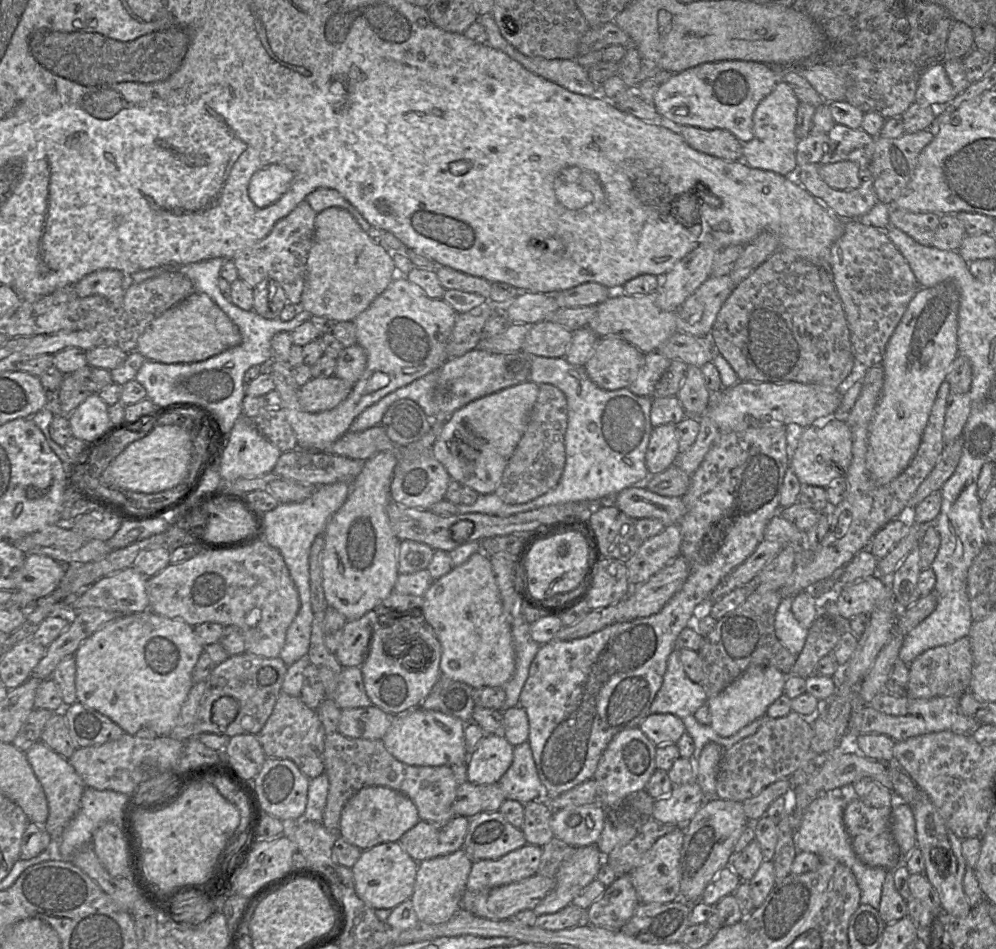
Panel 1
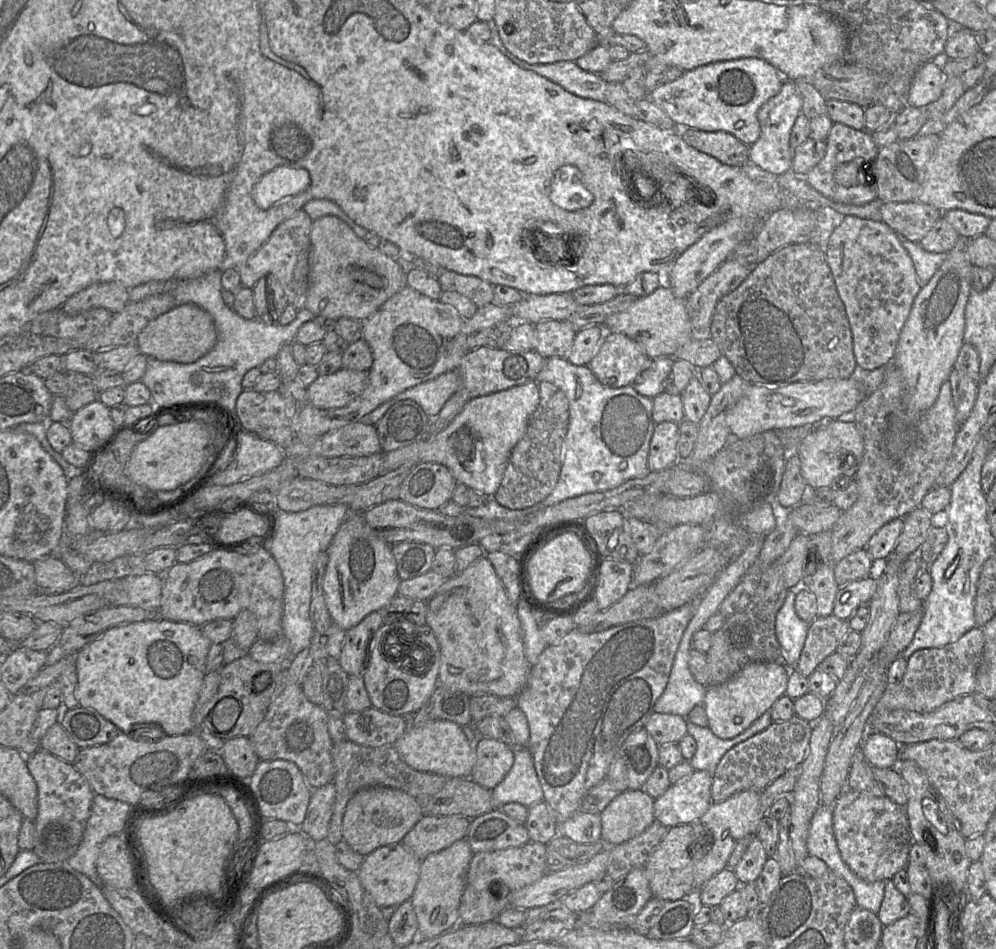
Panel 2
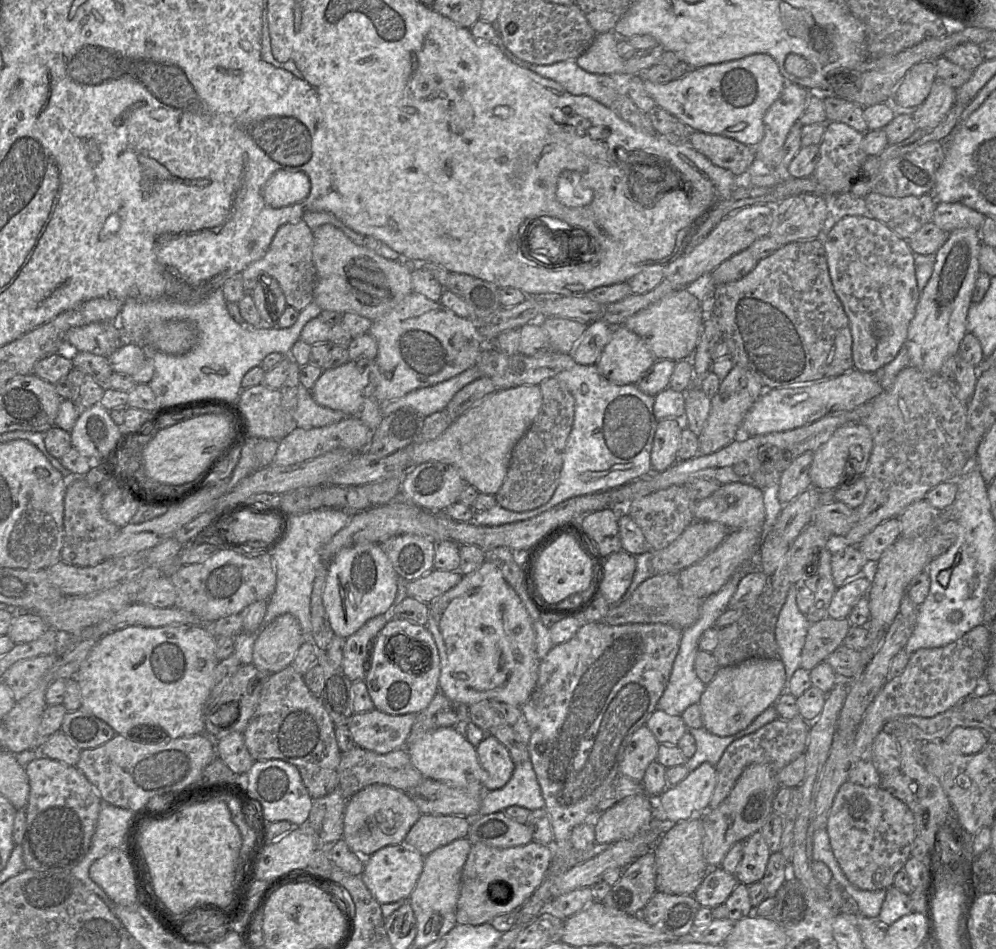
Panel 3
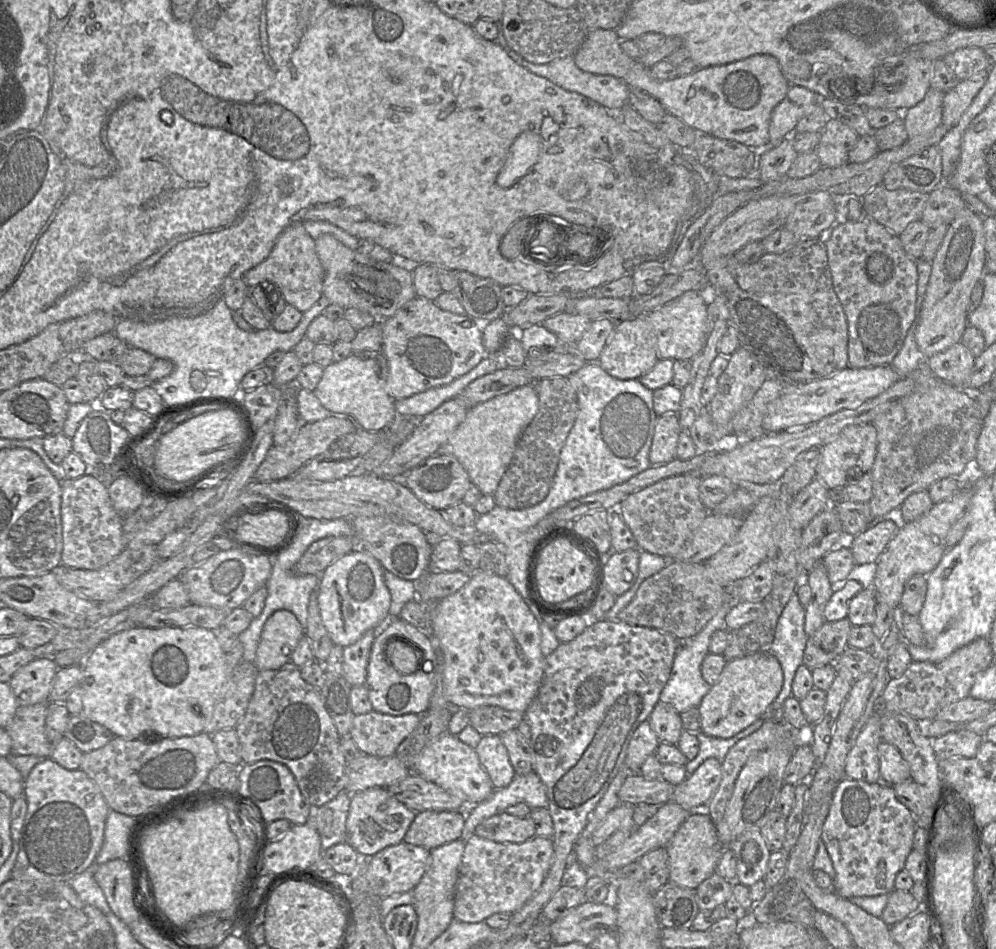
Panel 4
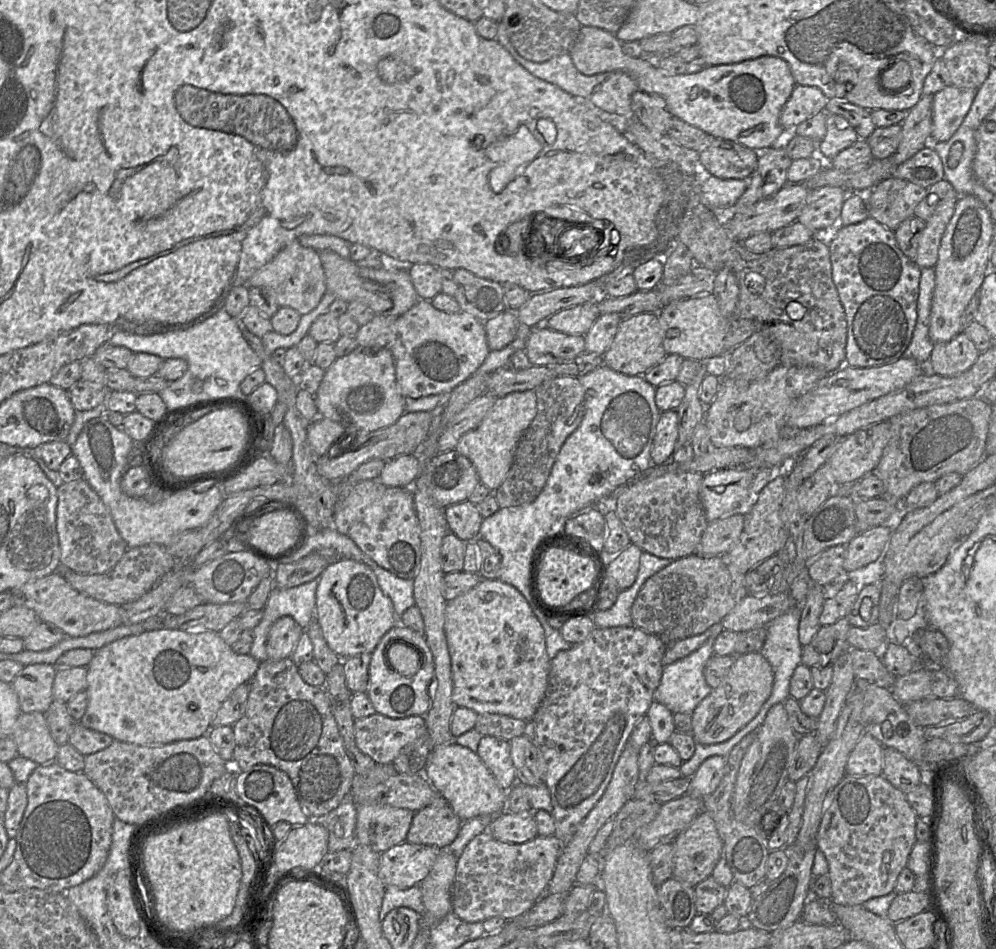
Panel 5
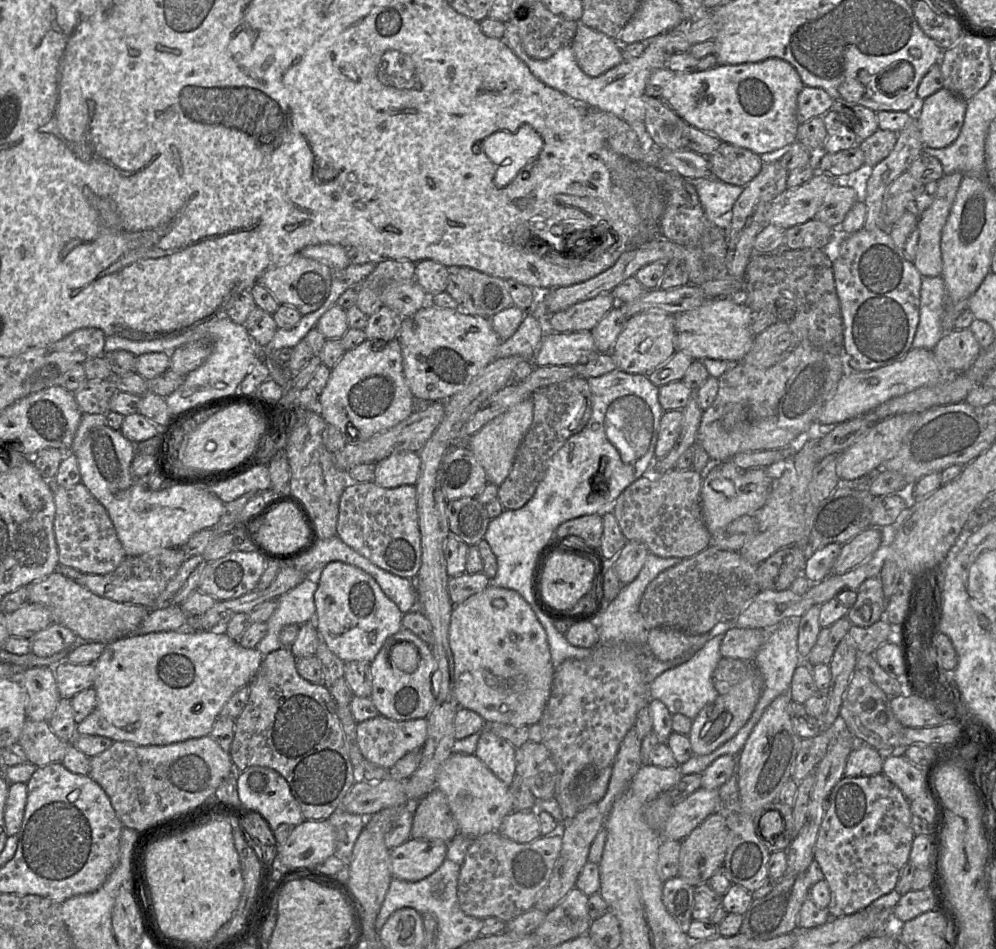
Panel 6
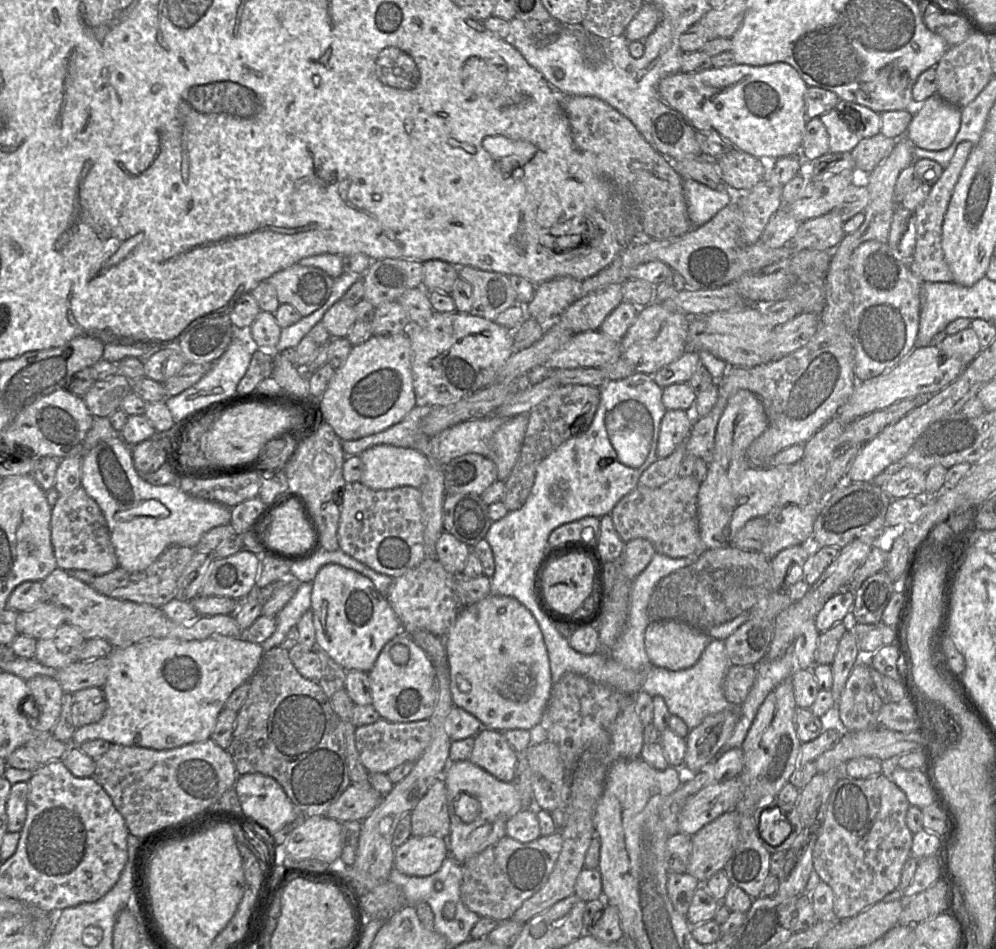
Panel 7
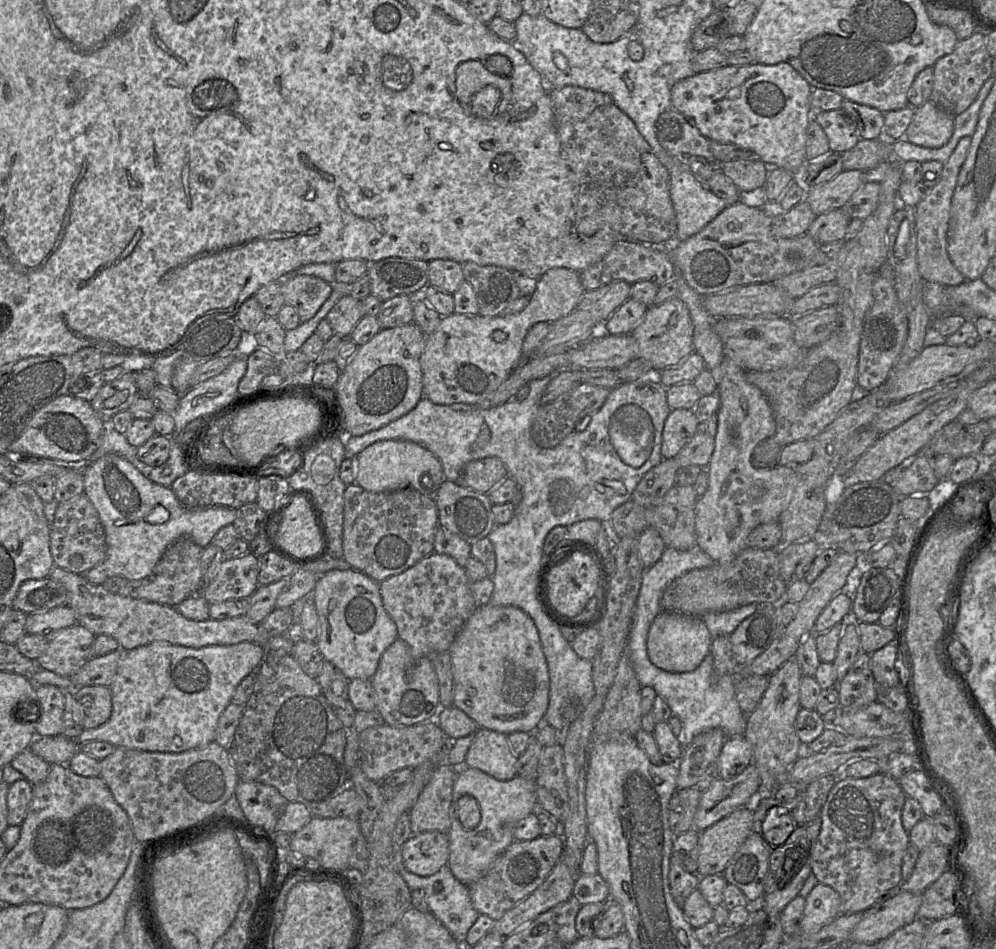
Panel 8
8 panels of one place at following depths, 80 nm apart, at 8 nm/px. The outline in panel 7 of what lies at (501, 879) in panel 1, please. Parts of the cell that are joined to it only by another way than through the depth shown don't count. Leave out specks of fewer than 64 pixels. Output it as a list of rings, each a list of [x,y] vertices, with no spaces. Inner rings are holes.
[[[559,831],[547,836],[541,835],[536,840],[527,843],[522,843],[508,836],[503,837],[462,864],[462,902],[480,917],[491,917],[498,922],[511,919],[523,902],[546,883],[559,857],[561,848],[562,837]]]

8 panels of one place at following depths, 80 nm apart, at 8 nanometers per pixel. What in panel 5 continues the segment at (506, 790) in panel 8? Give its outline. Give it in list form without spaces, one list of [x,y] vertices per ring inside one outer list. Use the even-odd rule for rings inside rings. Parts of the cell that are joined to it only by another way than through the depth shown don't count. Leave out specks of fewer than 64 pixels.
[[[455,739],[447,744],[434,747],[425,766],[424,776],[462,821],[507,811],[508,791],[498,784],[477,753],[457,744]]]

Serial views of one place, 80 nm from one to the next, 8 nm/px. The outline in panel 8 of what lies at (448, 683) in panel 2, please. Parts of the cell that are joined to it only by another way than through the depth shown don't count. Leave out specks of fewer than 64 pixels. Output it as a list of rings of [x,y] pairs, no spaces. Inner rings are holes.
[[[479,606],[458,632],[448,653],[453,665],[453,706],[473,719],[479,728],[505,735],[513,732],[532,734],[544,723],[550,691],[548,665],[538,630],[523,610],[514,606]]]

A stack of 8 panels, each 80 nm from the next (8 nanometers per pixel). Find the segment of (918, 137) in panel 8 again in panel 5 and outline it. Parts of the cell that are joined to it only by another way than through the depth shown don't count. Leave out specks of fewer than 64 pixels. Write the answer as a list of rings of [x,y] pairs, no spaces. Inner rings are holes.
[[[947,86],[933,95],[932,141],[947,141],[968,113],[977,89]]]

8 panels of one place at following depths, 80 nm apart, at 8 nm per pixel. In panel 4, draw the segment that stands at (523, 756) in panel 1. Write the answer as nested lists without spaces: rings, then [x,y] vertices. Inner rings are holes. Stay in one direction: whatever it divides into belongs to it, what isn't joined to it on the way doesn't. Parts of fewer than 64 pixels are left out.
[[[534,771],[525,775],[516,774],[507,787],[497,789],[487,800],[469,806],[466,809],[461,839],[466,841],[470,836],[475,835],[476,827],[484,820],[505,812],[508,807],[517,803],[525,803],[532,810],[548,808],[545,786]]]

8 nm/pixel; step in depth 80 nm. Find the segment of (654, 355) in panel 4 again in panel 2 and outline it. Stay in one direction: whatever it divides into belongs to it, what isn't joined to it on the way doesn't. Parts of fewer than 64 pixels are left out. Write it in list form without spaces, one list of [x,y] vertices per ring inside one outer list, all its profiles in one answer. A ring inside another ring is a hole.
[[[606,332],[588,367],[602,384],[620,388],[631,385],[649,360],[635,340],[624,334]]]

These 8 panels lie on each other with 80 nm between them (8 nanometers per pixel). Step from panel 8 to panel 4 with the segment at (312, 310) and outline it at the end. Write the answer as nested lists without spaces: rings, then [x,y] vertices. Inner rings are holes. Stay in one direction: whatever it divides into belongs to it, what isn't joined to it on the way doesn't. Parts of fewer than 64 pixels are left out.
[[[292,223],[287,226],[277,238],[268,257],[247,271],[242,280],[248,288],[261,283],[272,283],[282,293],[286,304],[301,313],[309,310],[322,297],[324,269],[316,253],[314,240],[303,224]]]

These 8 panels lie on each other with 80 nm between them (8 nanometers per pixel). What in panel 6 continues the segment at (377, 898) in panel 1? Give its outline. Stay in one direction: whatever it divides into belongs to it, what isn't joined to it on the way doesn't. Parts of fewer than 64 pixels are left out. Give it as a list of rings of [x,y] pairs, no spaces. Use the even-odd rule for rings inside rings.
[[[410,838],[390,850],[392,876],[416,882],[433,874],[446,859],[448,843]]]

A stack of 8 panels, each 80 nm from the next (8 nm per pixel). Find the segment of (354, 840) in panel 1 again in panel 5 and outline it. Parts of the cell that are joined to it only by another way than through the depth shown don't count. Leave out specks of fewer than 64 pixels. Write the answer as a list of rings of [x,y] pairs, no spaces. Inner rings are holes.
[[[357,804],[355,843],[383,853],[406,841],[414,814],[390,805]]]

